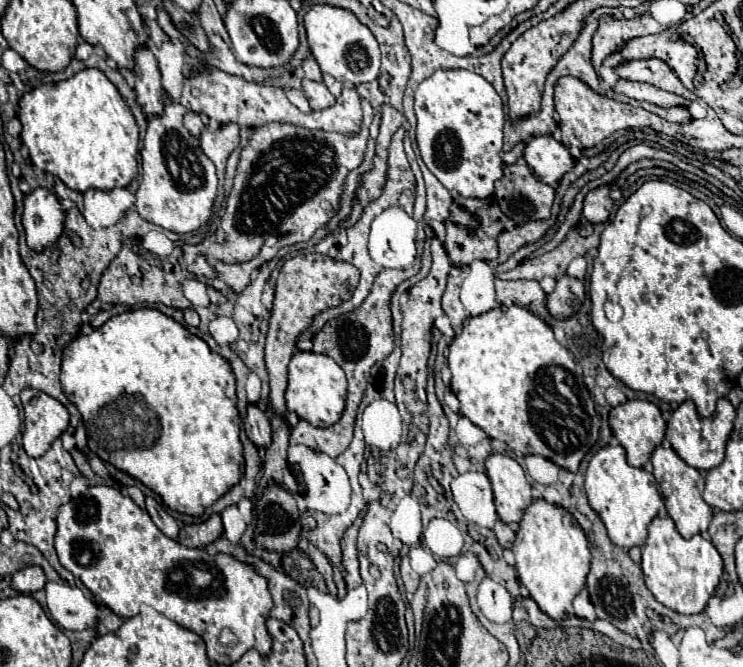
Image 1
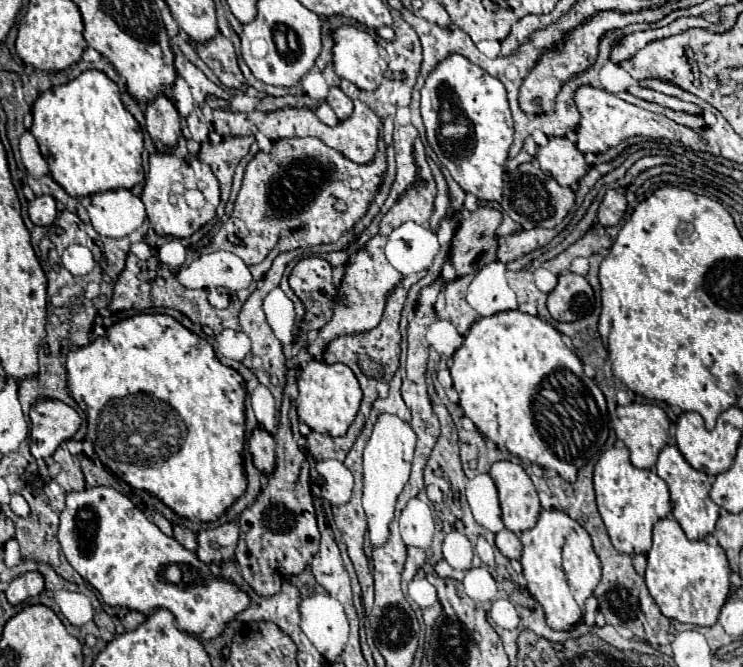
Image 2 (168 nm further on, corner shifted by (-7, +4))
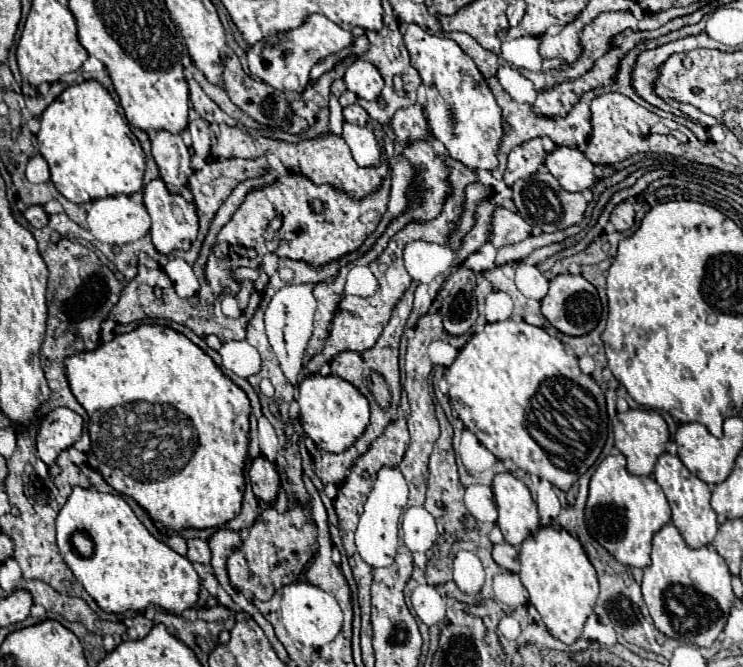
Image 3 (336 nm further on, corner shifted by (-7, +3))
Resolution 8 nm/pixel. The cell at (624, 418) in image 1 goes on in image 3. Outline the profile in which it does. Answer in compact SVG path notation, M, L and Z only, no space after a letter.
M626 410L614 420L614 444L624 454L626 468L634 476L652 476L656 460L660 454L664 454L668 440L668 424L656 410Z

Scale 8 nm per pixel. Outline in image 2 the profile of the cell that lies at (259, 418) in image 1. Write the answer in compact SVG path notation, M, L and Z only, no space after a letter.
M256 427L248 439L248 447L252 453L254 465L260 471L264 471L264 473L274 471L274 463L276 463L274 435L270 435L268 431L262 431L262 427Z

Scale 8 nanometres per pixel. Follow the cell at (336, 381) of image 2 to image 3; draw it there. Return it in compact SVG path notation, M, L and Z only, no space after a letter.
M314 374L306 378L298 388L298 406L300 406L300 424L304 434L314 440L320 450L326 452L344 452L354 446L354 440L362 436L366 424L370 422L368 400L358 392L356 386L338 378L338 376L320 376Z

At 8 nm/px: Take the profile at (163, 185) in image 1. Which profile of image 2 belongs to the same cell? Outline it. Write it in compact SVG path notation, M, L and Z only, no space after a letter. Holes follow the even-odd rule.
M184 135L178 137L178 143L172 151L158 149L150 155L148 179L144 183L144 191L140 195L146 205L148 221L158 235L174 235L174 237L190 237L202 225L216 217L216 207L220 203L220 183L212 173L210 165L202 163L198 153L188 151L188 141ZM186 191L200 191L204 197L204 205L192 209L186 203Z

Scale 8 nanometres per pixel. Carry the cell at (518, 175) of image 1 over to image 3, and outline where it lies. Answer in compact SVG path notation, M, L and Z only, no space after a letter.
M544 166L538 168L538 172L532 178L518 180L512 186L512 192L514 192L514 204L518 208L518 214L530 226L534 226L542 232L558 232L558 230L574 226L574 224L580 224L584 220L584 212L586 212L586 206L588 206L588 202L582 194L566 192Z

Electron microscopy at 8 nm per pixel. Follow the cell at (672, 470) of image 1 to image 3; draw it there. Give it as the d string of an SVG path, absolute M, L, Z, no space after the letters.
M662 454L656 462L656 470L654 470L654 480L660 484L660 488L664 490L670 508L672 508L672 524L680 530L684 542L690 548L700 548L700 546L708 546L718 530L718 522L716 522L716 512L710 506L710 488L706 482L702 482L700 478L692 476L688 472L688 468L682 464L682 460L678 456L670 456L670 454Z

